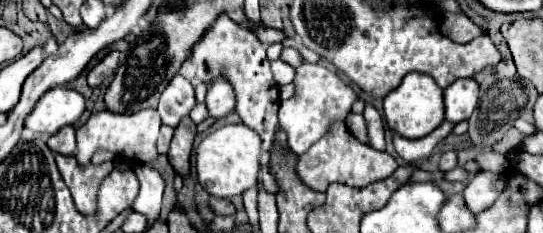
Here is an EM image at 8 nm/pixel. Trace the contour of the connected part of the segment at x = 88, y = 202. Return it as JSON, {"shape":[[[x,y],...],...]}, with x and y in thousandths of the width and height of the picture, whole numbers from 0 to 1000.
{"shape":[[[103,657],[103,700],[107,700],[107,725],[114,742],[118,785],[125,794],[125,811],[133,828],[140,897],[147,914],[169,923],[177,897],[180,803],[184,803],[188,768],[210,725],[210,700],[192,691],[184,708],[166,700],[162,717],[147,717],[147,700],[140,691],[136,665],[122,674],[110,657]]]}

